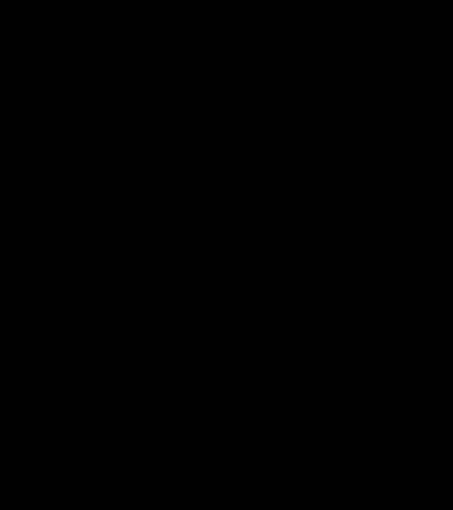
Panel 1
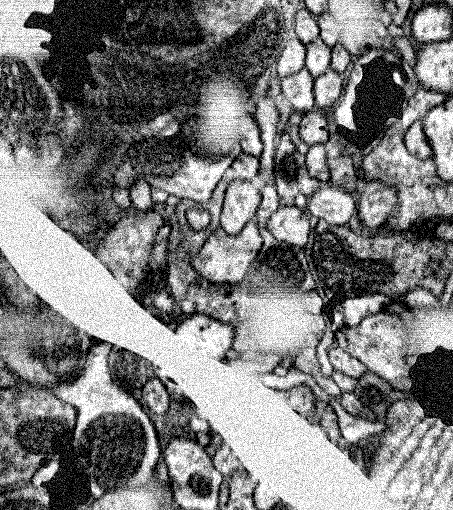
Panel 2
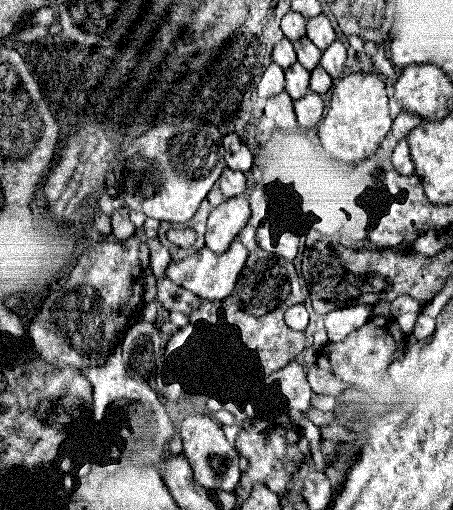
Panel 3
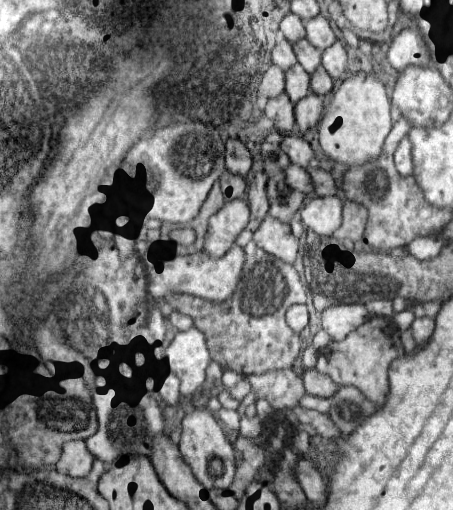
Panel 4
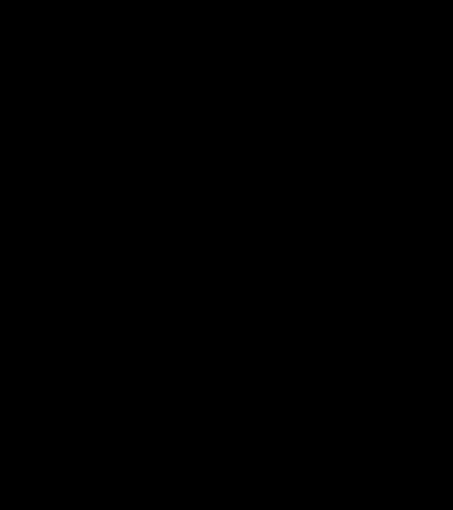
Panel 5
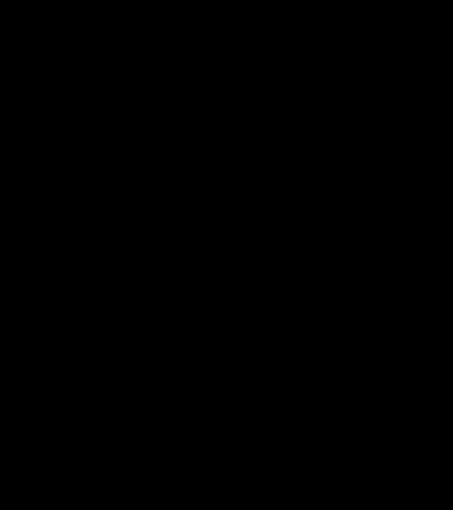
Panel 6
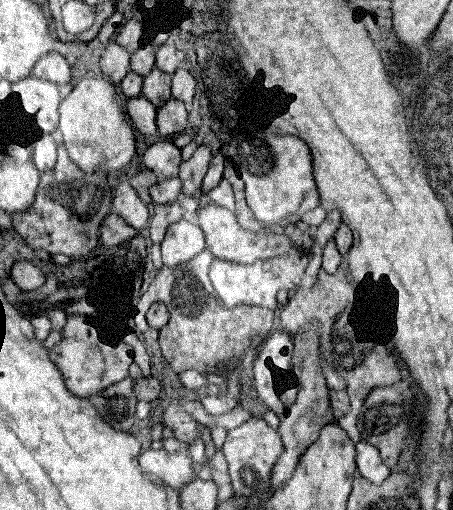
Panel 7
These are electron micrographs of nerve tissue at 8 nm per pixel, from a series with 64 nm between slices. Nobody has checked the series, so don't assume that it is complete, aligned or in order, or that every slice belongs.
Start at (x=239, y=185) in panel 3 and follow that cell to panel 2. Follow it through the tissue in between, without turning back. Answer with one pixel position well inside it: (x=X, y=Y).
(x=246, y=168)

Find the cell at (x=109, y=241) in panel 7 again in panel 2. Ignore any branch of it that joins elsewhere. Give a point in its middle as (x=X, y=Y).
(x=377, y=203)

